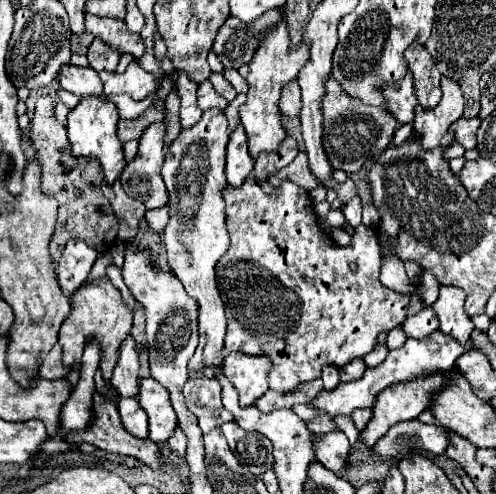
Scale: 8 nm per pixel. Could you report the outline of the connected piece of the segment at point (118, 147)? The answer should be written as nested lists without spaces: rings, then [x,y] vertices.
[[[82,97],[80,105],[70,111],[68,125],[66,125],[72,155],[82,157],[82,159],[96,159],[100,163],[102,173],[104,173],[104,181],[110,187],[126,167],[126,159],[124,159],[124,153],[122,153],[122,143],[120,143],[120,139],[116,135],[118,119],[120,117],[116,113],[116,105],[108,103],[102,97]]]

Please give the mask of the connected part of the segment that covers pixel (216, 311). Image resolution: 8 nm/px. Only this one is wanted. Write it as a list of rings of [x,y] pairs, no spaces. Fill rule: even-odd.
[[[208,109],[194,127],[180,131],[178,139],[168,147],[162,167],[162,177],[170,193],[170,221],[164,229],[168,267],[180,279],[186,293],[198,303],[200,343],[188,363],[188,371],[200,371],[210,365],[218,367],[224,359],[226,315],[216,287],[214,265],[226,253],[230,243],[222,201],[222,189],[226,187],[224,165],[228,139],[230,133],[224,113],[220,109]]]

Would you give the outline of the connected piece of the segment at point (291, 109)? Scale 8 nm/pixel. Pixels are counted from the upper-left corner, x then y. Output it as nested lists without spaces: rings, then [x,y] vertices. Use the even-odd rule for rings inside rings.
[[[288,81],[288,85],[284,85],[280,93],[280,111],[282,115],[294,119],[300,115],[300,107],[302,107],[302,101],[300,101],[298,81]]]

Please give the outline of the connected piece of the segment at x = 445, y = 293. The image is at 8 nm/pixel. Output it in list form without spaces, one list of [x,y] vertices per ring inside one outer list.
[[[440,287],[440,297],[432,305],[440,319],[440,331],[454,337],[462,345],[470,339],[474,325],[464,311],[464,293],[460,287]]]

